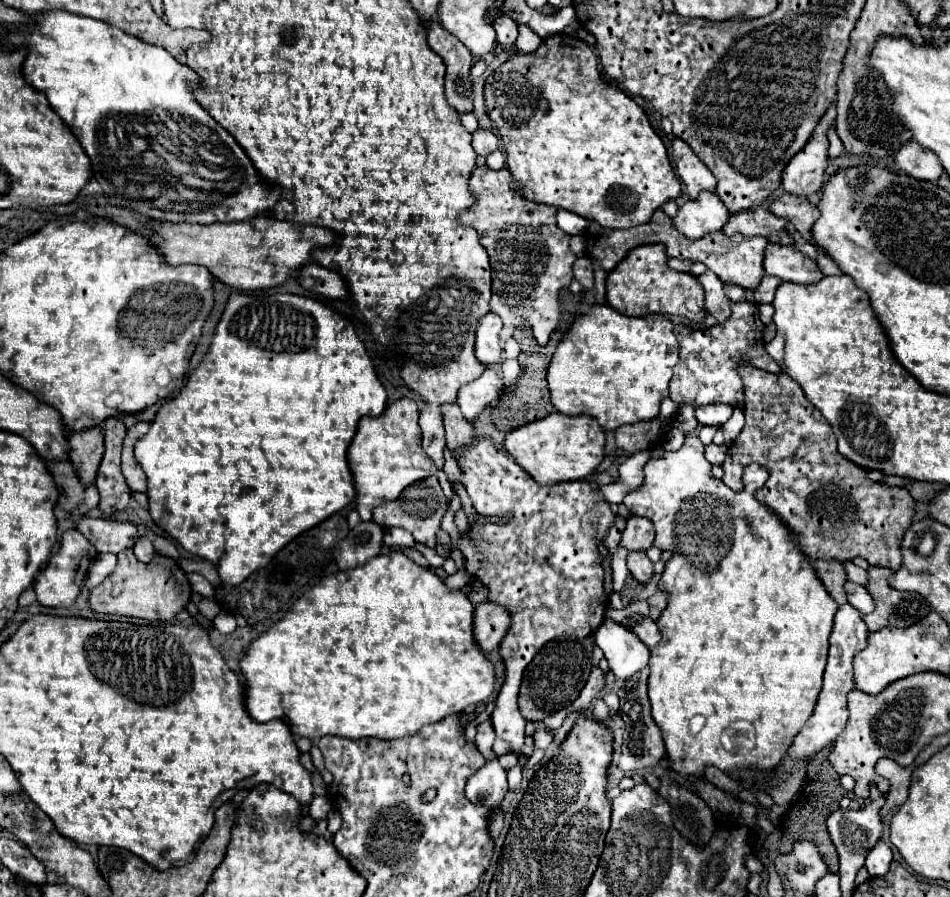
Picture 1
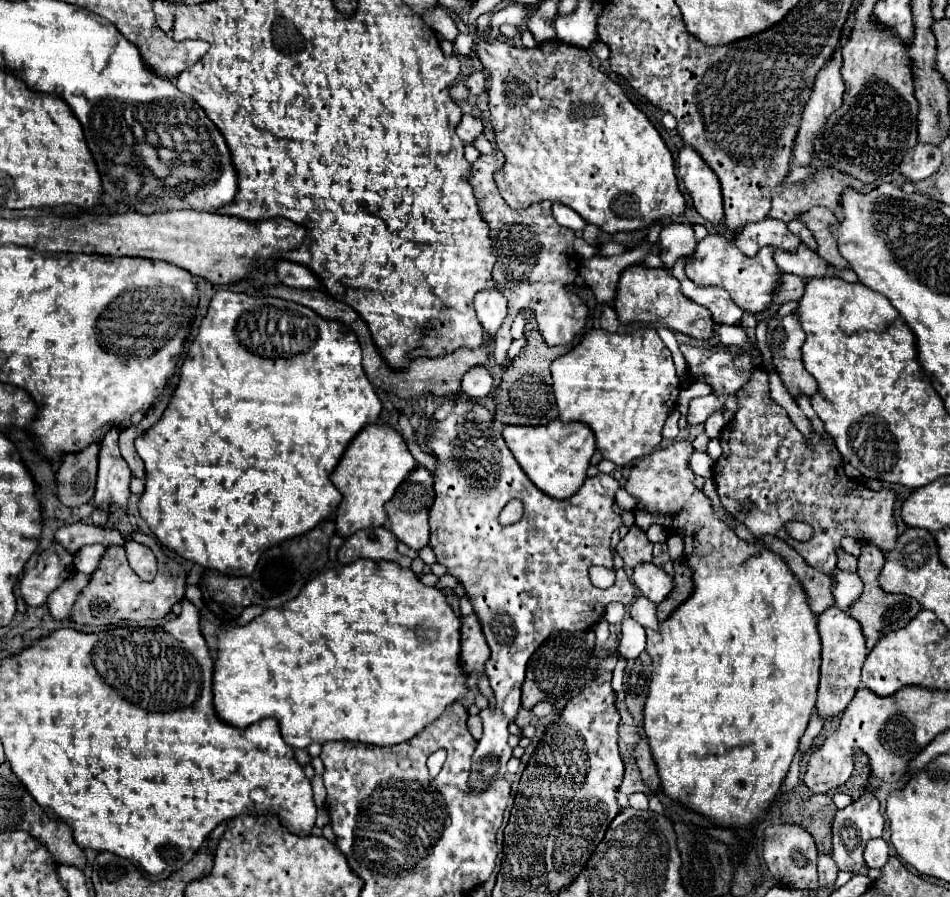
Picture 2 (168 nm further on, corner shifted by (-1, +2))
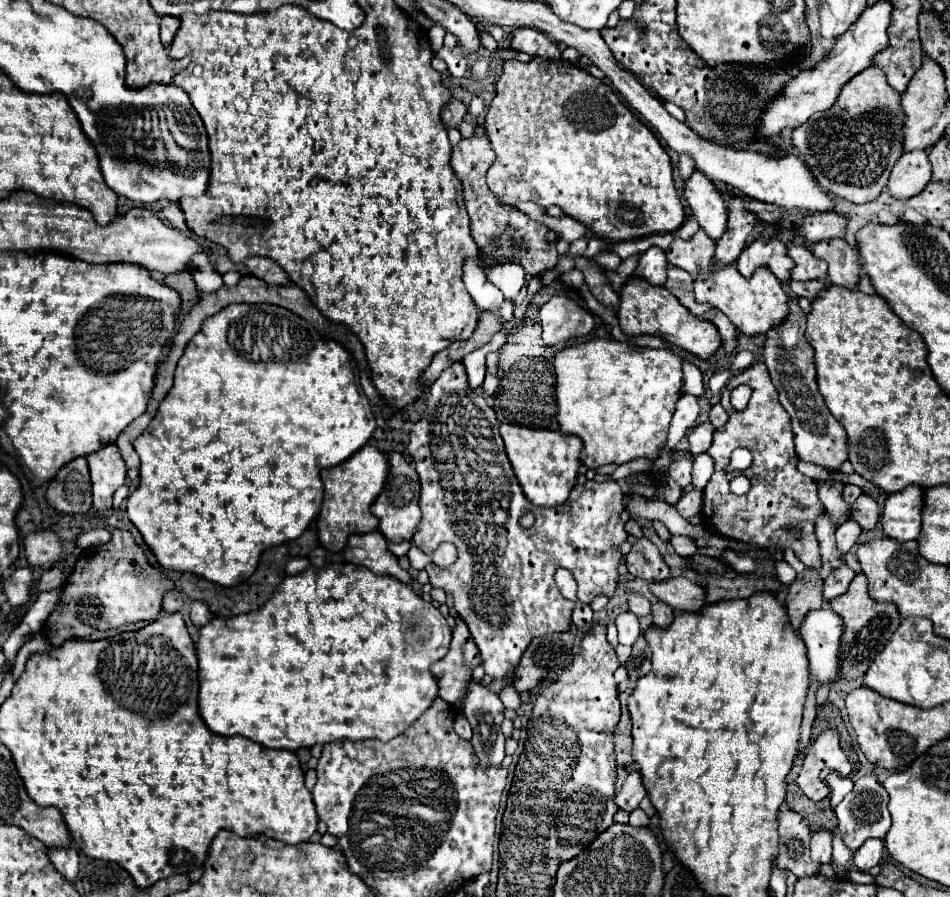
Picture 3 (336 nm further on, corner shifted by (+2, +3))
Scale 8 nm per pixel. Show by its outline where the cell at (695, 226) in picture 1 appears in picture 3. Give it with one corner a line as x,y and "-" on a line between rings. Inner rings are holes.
651,247
645,253
641,253
639,265
637,265
633,275
645,277
653,285
665,285
665,281
667,281
667,267
669,267
669,261
667,261
665,249

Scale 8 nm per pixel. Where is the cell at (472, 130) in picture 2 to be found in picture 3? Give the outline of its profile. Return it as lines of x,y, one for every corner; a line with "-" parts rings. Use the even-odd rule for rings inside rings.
453,99
453,101
443,109
443,113
441,113
445,125
447,125
447,127
453,127
453,129
457,129
457,127
463,123
465,115
467,115
467,107
465,107
461,101
457,101
457,99

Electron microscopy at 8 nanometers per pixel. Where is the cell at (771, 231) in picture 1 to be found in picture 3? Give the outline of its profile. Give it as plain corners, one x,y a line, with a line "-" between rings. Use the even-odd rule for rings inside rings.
761,237
743,249
737,259
737,269
741,275
751,277
753,271
761,265
769,267
777,275
777,279
785,283
789,281
789,269
793,269
793,259
789,259
783,241
779,241
777,237

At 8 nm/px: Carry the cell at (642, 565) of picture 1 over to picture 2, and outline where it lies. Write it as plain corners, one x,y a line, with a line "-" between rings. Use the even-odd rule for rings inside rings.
640,564
632,570
632,580
636,588
652,600
654,604
660,604
672,590
674,590
674,580
668,576
660,566
656,564

